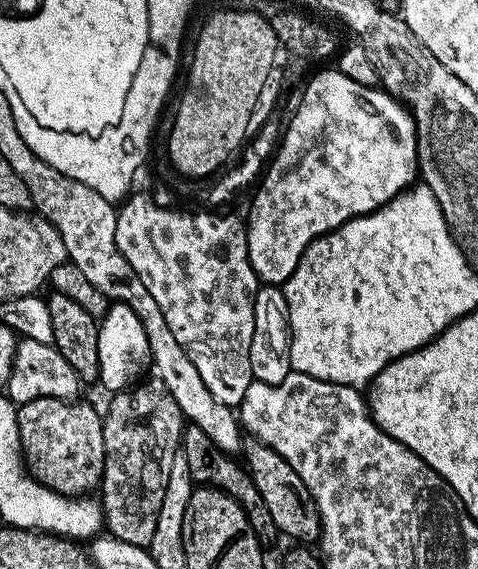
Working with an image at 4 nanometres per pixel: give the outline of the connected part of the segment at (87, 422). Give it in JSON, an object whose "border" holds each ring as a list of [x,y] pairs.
{"border":[[[41,397],[40,399],[32,399],[28,403],[24,403],[23,405],[18,405],[18,434],[20,435],[20,443],[22,444],[22,460],[26,462],[27,470],[30,476],[35,477],[41,485],[46,485],[52,491],[56,491],[57,493],[62,493],[65,497],[77,497],[79,495],[86,495],[91,492],[90,488],[97,486],[102,479],[102,468],[104,467],[104,463],[106,462],[106,448],[104,447],[104,431],[102,430],[102,418],[103,414],[101,412],[98,413],[96,410],[93,409],[90,405],[74,405],[78,403],[71,403],[70,401],[61,401],[60,399],[56,399],[55,397]]]}

